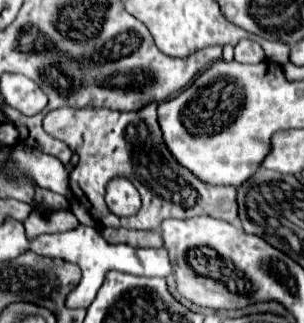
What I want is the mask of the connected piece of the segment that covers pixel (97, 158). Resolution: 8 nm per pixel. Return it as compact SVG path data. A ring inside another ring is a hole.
M150 103L150 105L142 107L140 111L130 111L130 113L110 111L110 109L94 109L94 107L86 107L86 109L62 107L62 109L50 111L44 117L44 131L50 133L54 139L64 141L72 151L78 151L78 155L80 155L78 165L70 173L72 195L76 199L80 199L82 203L88 203L90 215L94 217L94 221L100 227L126 227L126 229L154 229L154 231L158 231L160 223L168 217L188 219L188 217L196 217L196 215L210 215L216 219L224 219L228 223L238 223L236 189L224 187L224 185L208 185L208 183L200 181L194 173L184 169L174 159L174 155L170 153L170 149L164 143L162 129L160 129L158 117L156 117L156 107L158 107L156 103ZM114 177L124 177L124 179L132 181L132 185L140 191L142 207L136 215L118 217L118 215L112 215L108 211L106 201L104 201L104 189L106 189L108 181L112 181Z

